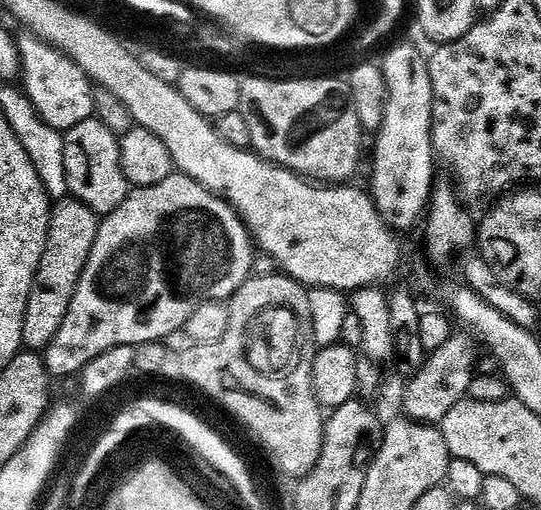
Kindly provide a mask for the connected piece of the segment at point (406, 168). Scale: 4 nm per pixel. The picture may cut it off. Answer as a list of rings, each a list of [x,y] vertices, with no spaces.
[[[413,45],[395,47],[381,65],[385,78],[385,116],[375,134],[377,140],[369,193],[381,220],[402,234],[424,217],[435,187],[433,91],[428,61]]]

